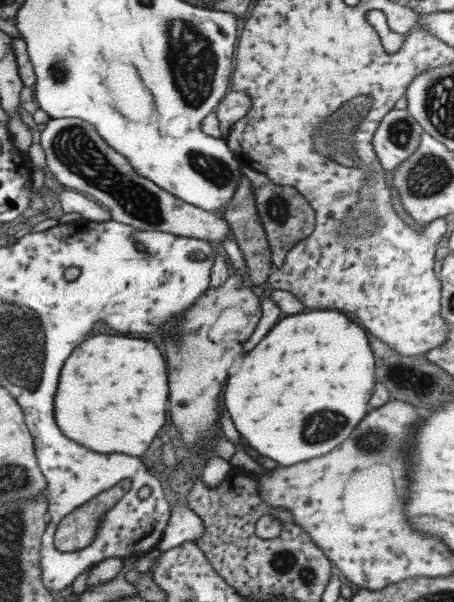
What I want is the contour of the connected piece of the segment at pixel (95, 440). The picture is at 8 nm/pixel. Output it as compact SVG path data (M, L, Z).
M97 336L81 344L61 374L57 422L75 442L101 454L145 454L167 422L169 382L161 350L143 338Z

